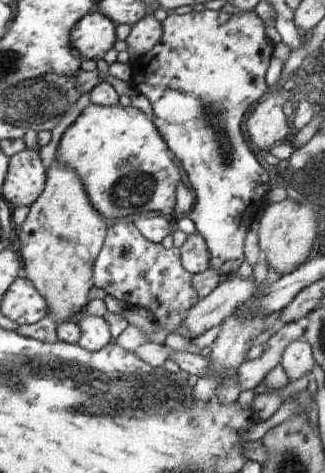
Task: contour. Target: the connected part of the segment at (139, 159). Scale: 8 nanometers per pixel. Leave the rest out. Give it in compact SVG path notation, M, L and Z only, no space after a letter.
M90 103L63 133L56 149L56 158L63 165L71 165L71 169L81 179L91 205L103 219L124 217L127 220L127 217L132 218L145 210L170 215L175 207L175 190L182 177L181 165L169 151L153 121L138 108Z

